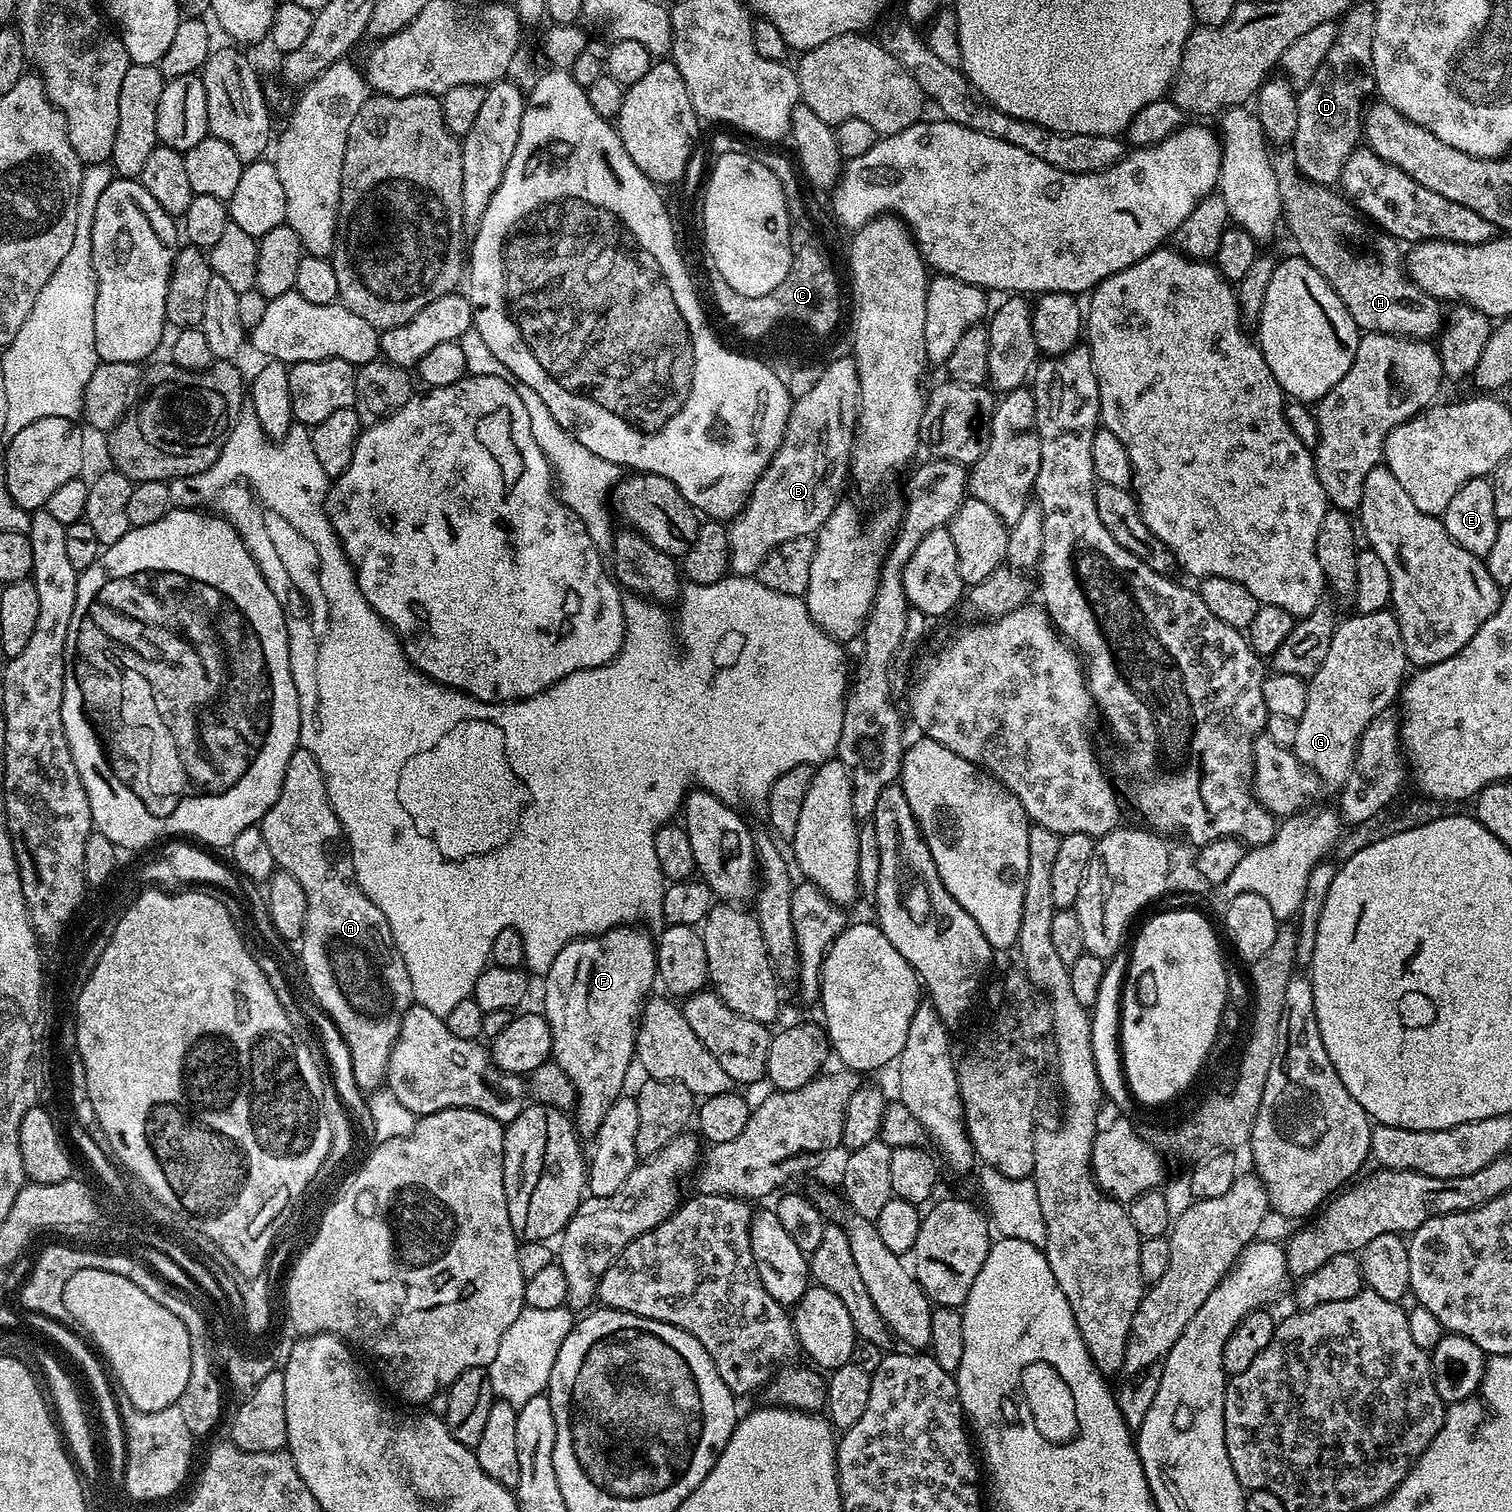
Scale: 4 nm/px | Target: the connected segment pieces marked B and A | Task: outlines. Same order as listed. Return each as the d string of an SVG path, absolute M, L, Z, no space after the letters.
M851 355L840 356L828 365L825 363L822 369L821 377L811 391L807 391L805 397L793 399L776 457L764 467L764 473L753 486L743 510L727 525L728 567L737 576L756 576L773 548L790 538L812 536L819 532L841 499L844 480L846 484L850 476L848 459L852 457L852 436L856 433L856 415L860 412L860 387L856 361Z
M297 746L294 754L290 754L278 802L270 806L258 827L262 838L266 838L270 845L270 854L274 854L277 865L294 874L302 890L306 890L306 922L298 941L298 955L307 967L303 979L307 991L312 991L313 998L317 1000L318 1008L333 1020L345 1039L353 1058L356 1083L365 1093L371 1094L385 1083L392 1047L400 1033L400 1017L414 1003L410 974L406 974L406 962L390 934L386 914L382 914L382 910L378 910L378 906L374 906L358 886L352 854L348 850L344 829L332 809L322 766L318 766L318 758L314 758L310 750Z

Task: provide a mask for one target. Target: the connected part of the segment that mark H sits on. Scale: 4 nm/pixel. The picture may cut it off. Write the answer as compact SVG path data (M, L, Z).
M1276 146L1271 149L1274 178L1278 182L1278 194L1282 198L1282 220L1292 231L1292 240L1296 243L1295 251L1303 256L1322 278L1342 298L1342 306L1354 318L1361 333L1385 332L1391 336L1406 336L1409 340L1431 341L1439 337L1442 329L1441 301L1426 294L1408 278L1406 256L1402 251L1401 241L1386 232L1374 231L1373 225L1339 191L1323 184L1310 182L1298 170L1291 147Z

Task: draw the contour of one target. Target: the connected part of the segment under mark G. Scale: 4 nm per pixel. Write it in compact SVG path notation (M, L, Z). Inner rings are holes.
M1390 610L1382 612L1371 612L1365 616L1359 614L1352 614L1349 620L1341 619L1336 625L1334 630L1334 638L1330 638L1330 654L1326 654L1322 666L1318 666L1318 670L1308 680L1308 697L1306 698L1306 710L1302 710L1302 718L1297 720L1298 735L1294 737L1292 743L1292 751L1295 752L1296 757L1299 758L1300 763L1307 766L1311 772L1320 777L1321 785L1327 786L1328 784L1333 790L1339 790L1344 787L1346 778L1350 774L1350 770L1354 764L1356 751L1358 750L1358 742L1362 738L1362 734L1366 730L1366 726L1370 726L1370 722L1379 712L1387 712L1393 707L1394 701L1400 695L1400 689L1406 679L1406 673L1409 671L1410 665L1406 658L1406 650L1402 646L1402 630L1398 630L1398 622L1396 615Z

